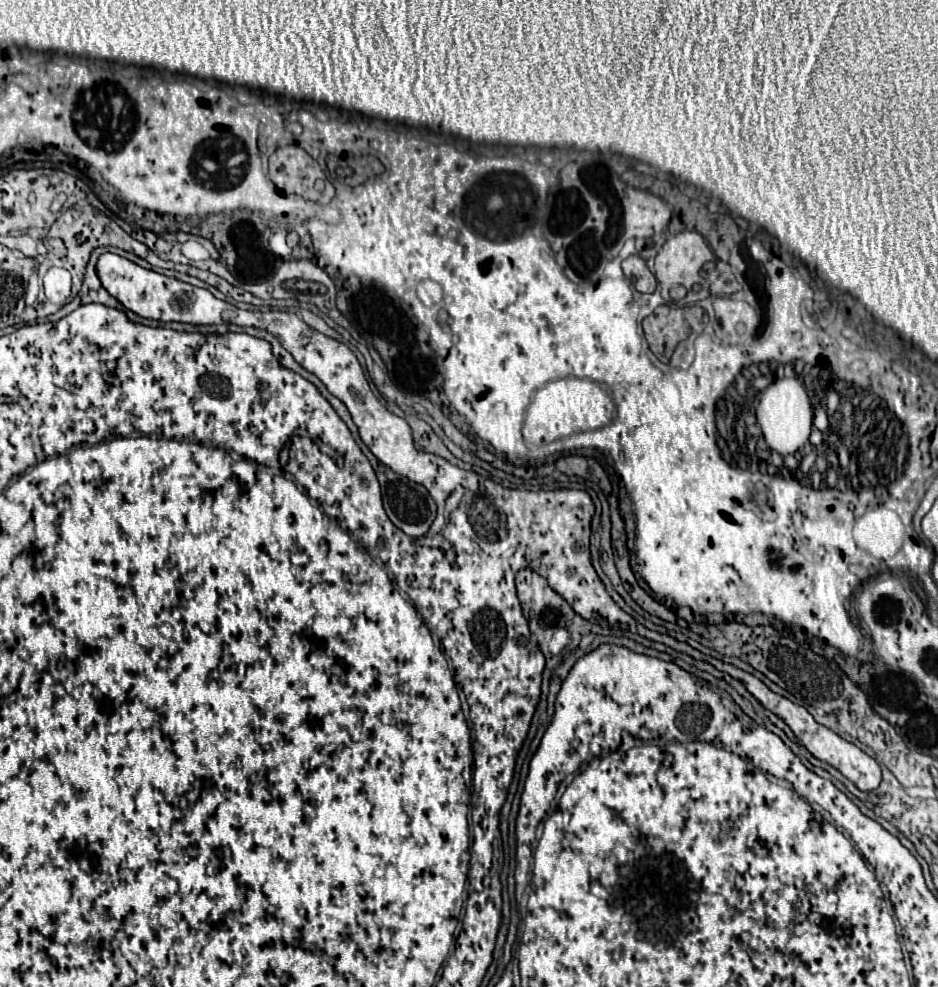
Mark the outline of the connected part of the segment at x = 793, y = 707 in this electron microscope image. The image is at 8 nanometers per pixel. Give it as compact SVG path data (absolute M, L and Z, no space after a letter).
M734 670L732 676L738 678L738 680L746 686L746 690L748 690L766 710L772 710L776 716L780 716L780 718L790 726L790 730L796 734L796 738L800 740L800 744L802 744L814 758L818 758L818 760L822 760L822 762L834 766L834 768L836 768L838 772L842 772L850 782L854 782L854 784L858 786L858 790L862 790L862 792L872 792L874 788L878 788L882 776L880 776L880 766L878 766L878 762L876 762L874 758L870 758L866 752L862 752L862 750L860 750L858 746L854 746L852 742L846 742L844 738L840 738L838 734L834 734L830 728L820 726L820 724L808 714L806 708L802 708L802 706L790 702L790 700L784 698L784 696L774 694L766 684L762 684L762 682L760 682L758 678L754 678L752 674L742 672L742 670Z

